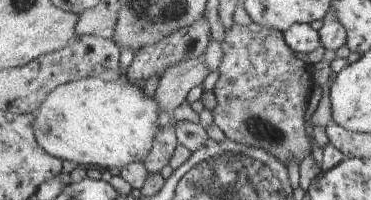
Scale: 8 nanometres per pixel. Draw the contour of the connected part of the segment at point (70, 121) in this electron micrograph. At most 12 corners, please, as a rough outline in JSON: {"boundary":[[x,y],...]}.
{"boundary":[[84,77],[35,113],[40,146],[80,167],[146,160],[161,108],[142,84]]}

